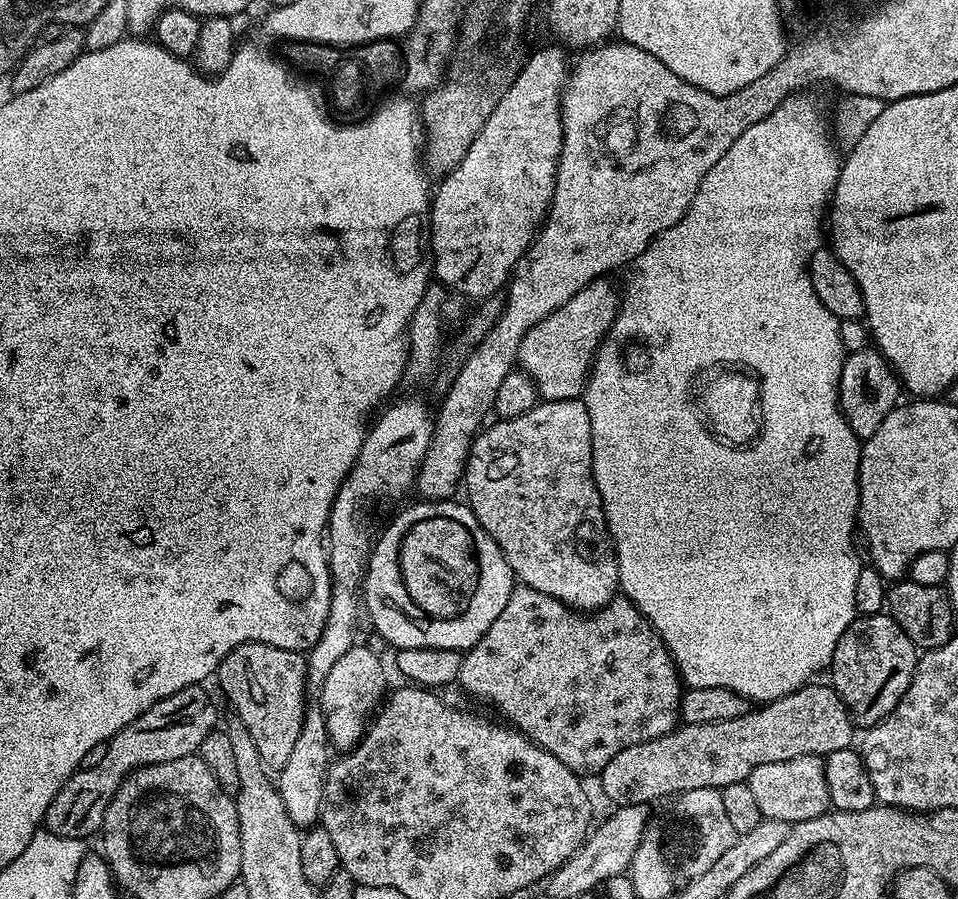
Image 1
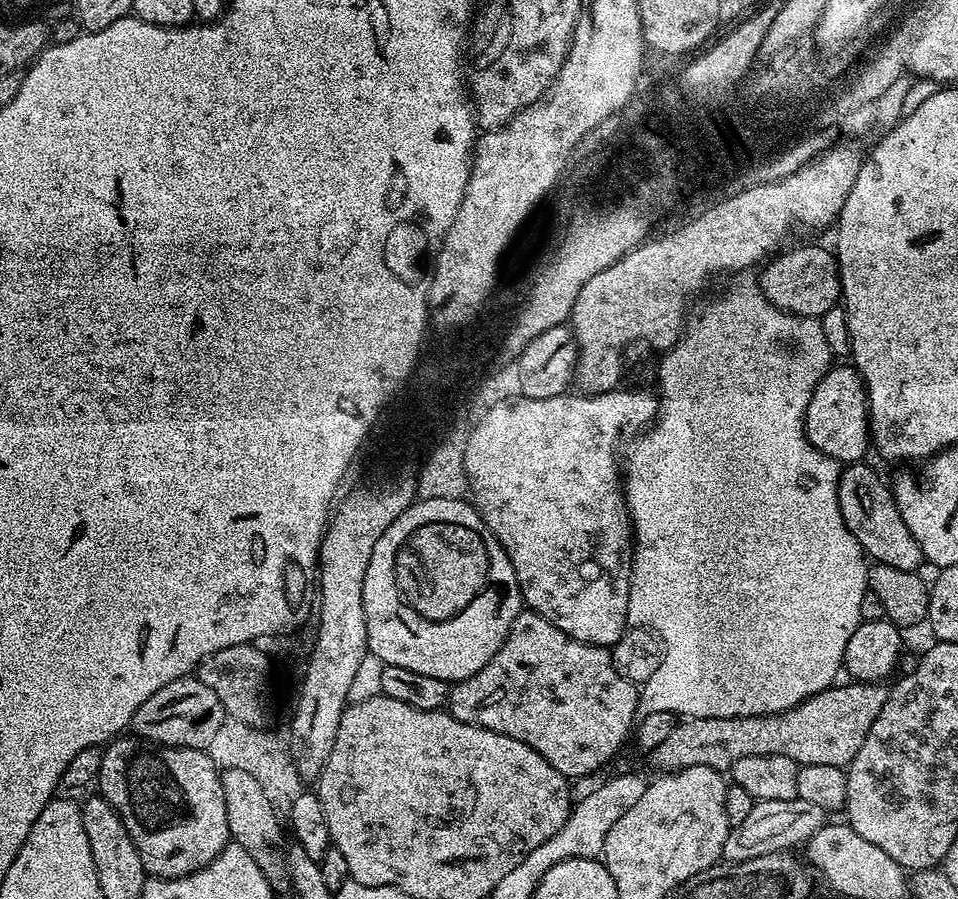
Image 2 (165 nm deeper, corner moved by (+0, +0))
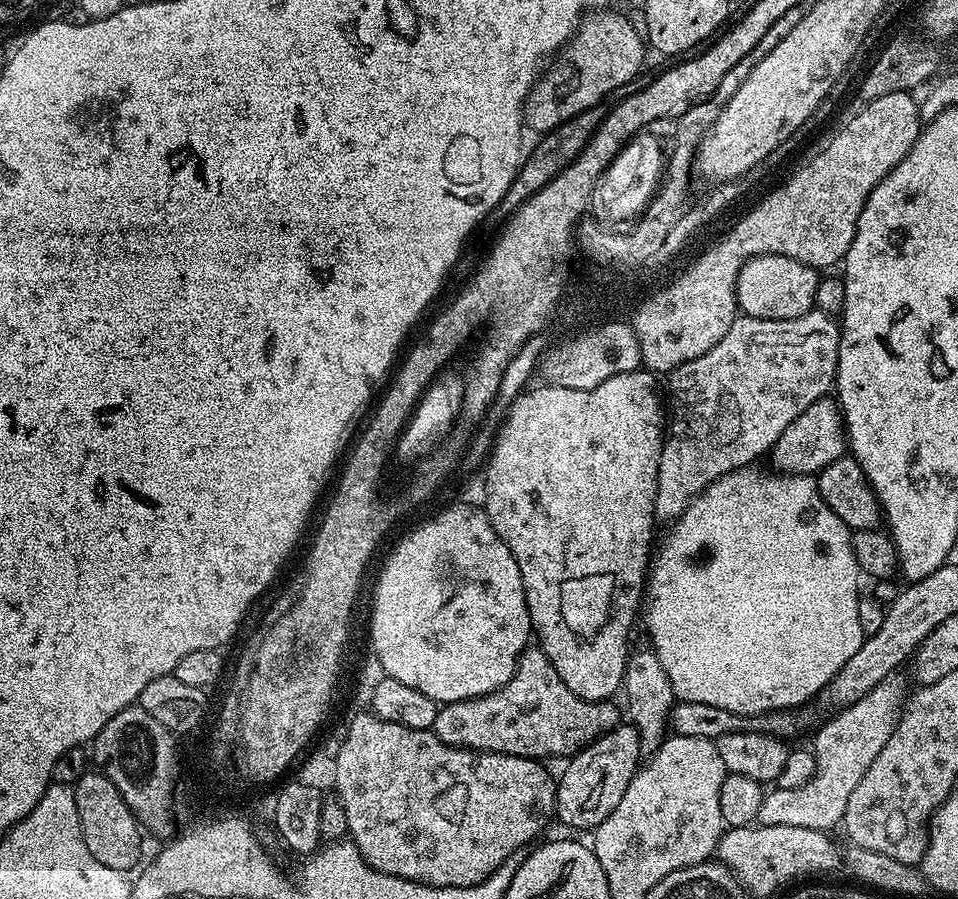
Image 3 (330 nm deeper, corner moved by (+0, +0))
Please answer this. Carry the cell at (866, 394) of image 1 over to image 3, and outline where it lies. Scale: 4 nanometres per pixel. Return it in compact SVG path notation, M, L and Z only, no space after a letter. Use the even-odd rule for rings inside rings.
M825 398L802 410L802 414L798 414L798 418L794 418L794 422L782 430L778 442L774 442L770 459L777 473L812 476L845 455L847 447L848 433L844 430L844 415L840 412L839 403L835 399Z

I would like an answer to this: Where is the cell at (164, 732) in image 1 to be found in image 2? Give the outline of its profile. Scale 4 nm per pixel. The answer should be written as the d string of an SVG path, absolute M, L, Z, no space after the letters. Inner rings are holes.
M186 675L181 680L162 686L158 694L150 694L150 698L146 698L146 702L142 702L142 706L138 706L138 710L132 715L130 728L137 732L135 735L141 741L148 740L144 742L152 746L204 750L225 717L218 694L214 694L214 690L210 690L210 686L206 686L198 678Z

